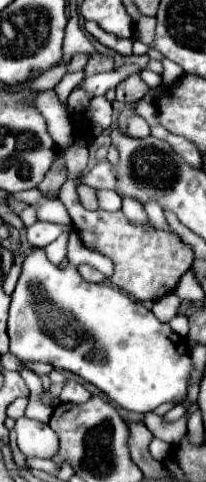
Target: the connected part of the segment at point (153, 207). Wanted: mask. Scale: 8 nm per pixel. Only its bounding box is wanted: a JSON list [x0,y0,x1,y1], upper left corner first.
[145,204,175,234]

